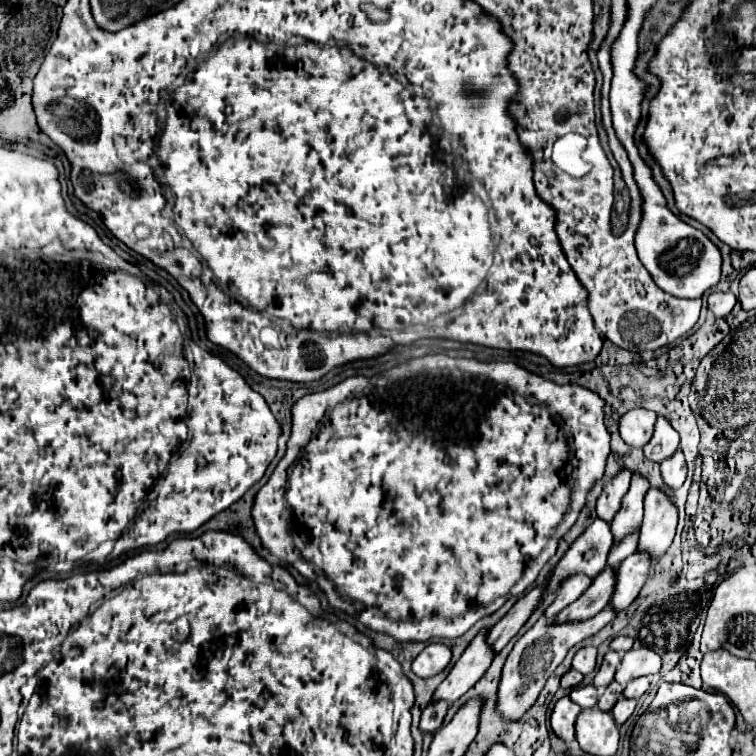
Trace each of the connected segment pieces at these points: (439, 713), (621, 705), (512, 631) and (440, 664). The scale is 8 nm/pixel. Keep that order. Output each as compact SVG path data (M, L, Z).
M444 701L434 703L434 705L428 705L428 707L422 711L418 729L420 729L422 733L434 733L436 729L440 729L440 725L442 725L442 721L444 721L444 715L446 715L446 709L448 709L448 703L444 703Z
M622 695L622 697L618 699L618 703L614 705L614 709L612 709L612 715L614 715L614 719L616 719L616 725L622 725L622 723L632 715L634 707L636 707L636 699L626 699L626 697Z
M544 585L534 587L524 597L520 597L514 607L488 631L488 647L492 647L496 653L504 649L504 645L520 631L520 627L528 621L532 611L540 603L540 595L544 595Z
M430 643L412 661L412 673L418 675L418 677L422 677L422 679L434 677L434 675L438 675L450 663L450 657L452 657L452 653L450 653L450 649L446 645Z

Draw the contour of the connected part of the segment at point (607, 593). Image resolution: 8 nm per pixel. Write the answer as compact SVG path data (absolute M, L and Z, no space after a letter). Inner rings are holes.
M606 567L588 587L588 591L576 599L576 603L570 603L560 611L560 615L554 617L554 625L560 623L574 623L574 621L586 621L588 617L594 617L598 611L608 607L610 597L614 591L614 569Z

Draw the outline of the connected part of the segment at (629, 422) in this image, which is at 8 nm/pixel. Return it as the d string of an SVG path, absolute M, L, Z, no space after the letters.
M632 409L620 419L620 435L630 447L644 447L654 433L656 413L646 409Z

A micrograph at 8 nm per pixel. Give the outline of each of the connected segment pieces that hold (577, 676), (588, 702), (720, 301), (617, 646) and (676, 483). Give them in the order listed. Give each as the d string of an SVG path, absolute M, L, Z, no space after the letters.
M570 669L568 673L564 673L562 675L562 689L572 689L572 687L576 687L576 685L580 685L582 683L582 673L578 673L576 669Z
M584 685L584 687L576 687L570 691L570 699L580 705L582 709L588 709L588 707L594 707L596 701L598 701L598 695L596 695L596 687L594 685Z
M714 291L714 293L708 295L708 309L710 309L714 315L718 315L718 317L728 315L734 305L736 305L736 297L734 297L734 293L730 293L730 291L726 291L726 293Z
M616 637L616 639L610 643L610 647L612 647L614 651L618 651L620 655L624 655L626 651L632 649L632 643L634 643L632 637Z
M678 451L670 459L662 461L660 463L660 473L662 473L664 483L670 489L678 489L686 481L686 461L684 461L684 455Z

